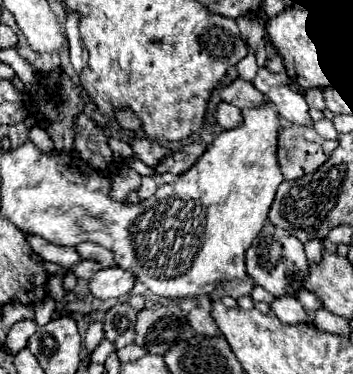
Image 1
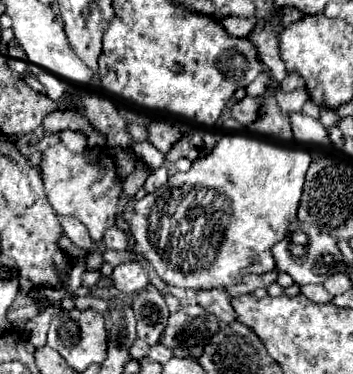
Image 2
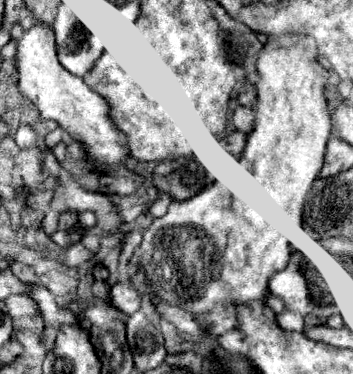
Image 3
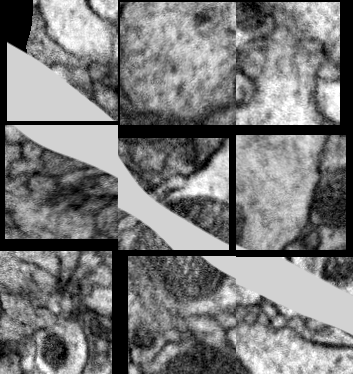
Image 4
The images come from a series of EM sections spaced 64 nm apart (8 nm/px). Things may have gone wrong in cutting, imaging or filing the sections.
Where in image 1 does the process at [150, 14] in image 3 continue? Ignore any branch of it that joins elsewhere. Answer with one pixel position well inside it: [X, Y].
[142, 46]

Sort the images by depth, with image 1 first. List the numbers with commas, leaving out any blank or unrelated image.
1, 2, 4, 3

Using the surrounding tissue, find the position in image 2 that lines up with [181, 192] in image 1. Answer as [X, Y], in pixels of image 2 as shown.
[197, 181]

